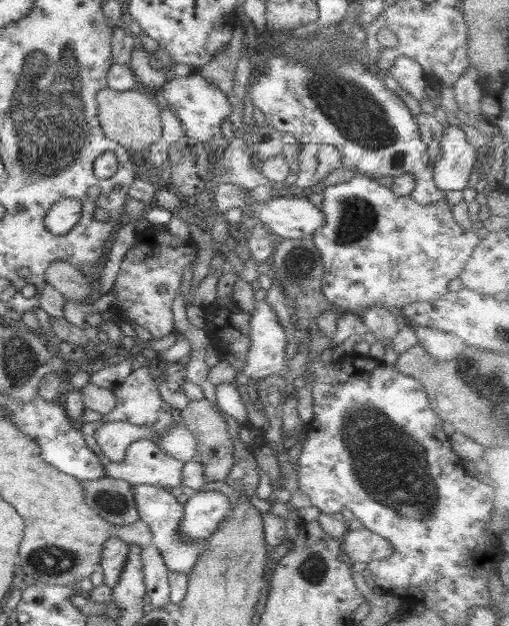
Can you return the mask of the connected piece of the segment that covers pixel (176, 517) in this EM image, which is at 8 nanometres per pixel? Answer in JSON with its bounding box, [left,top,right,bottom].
[132,484,205,577]

